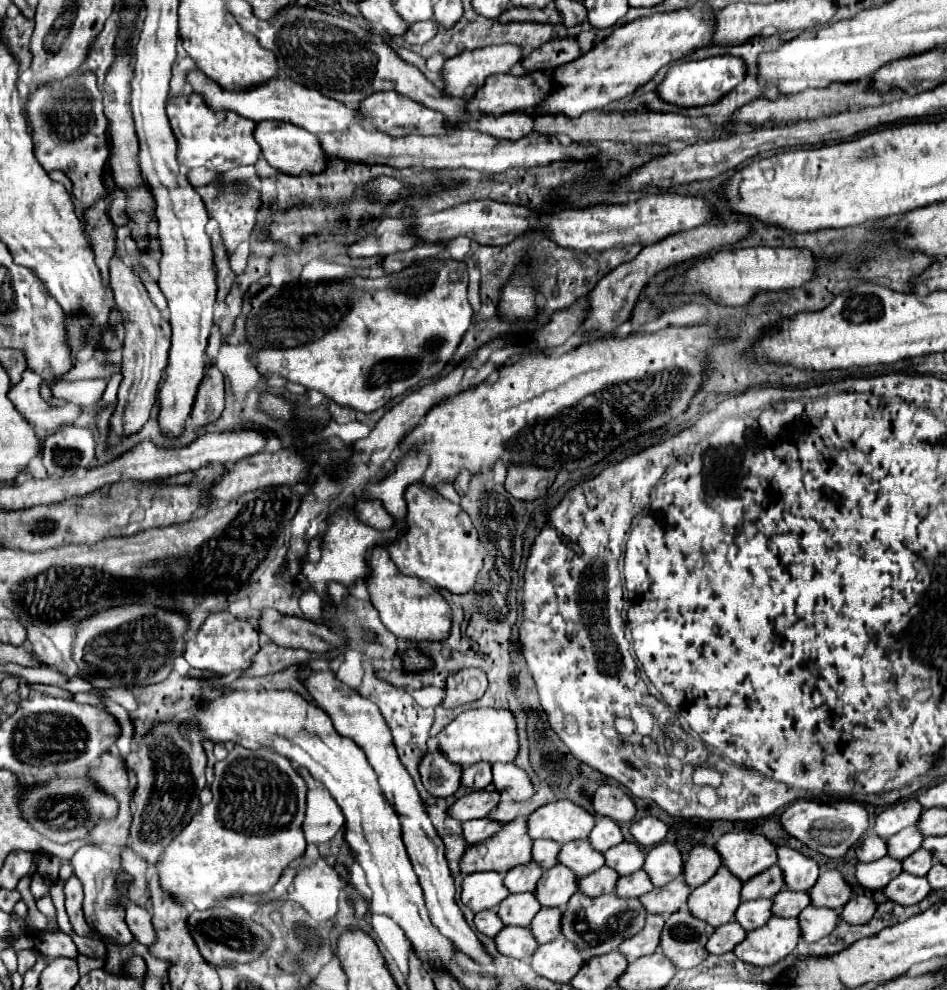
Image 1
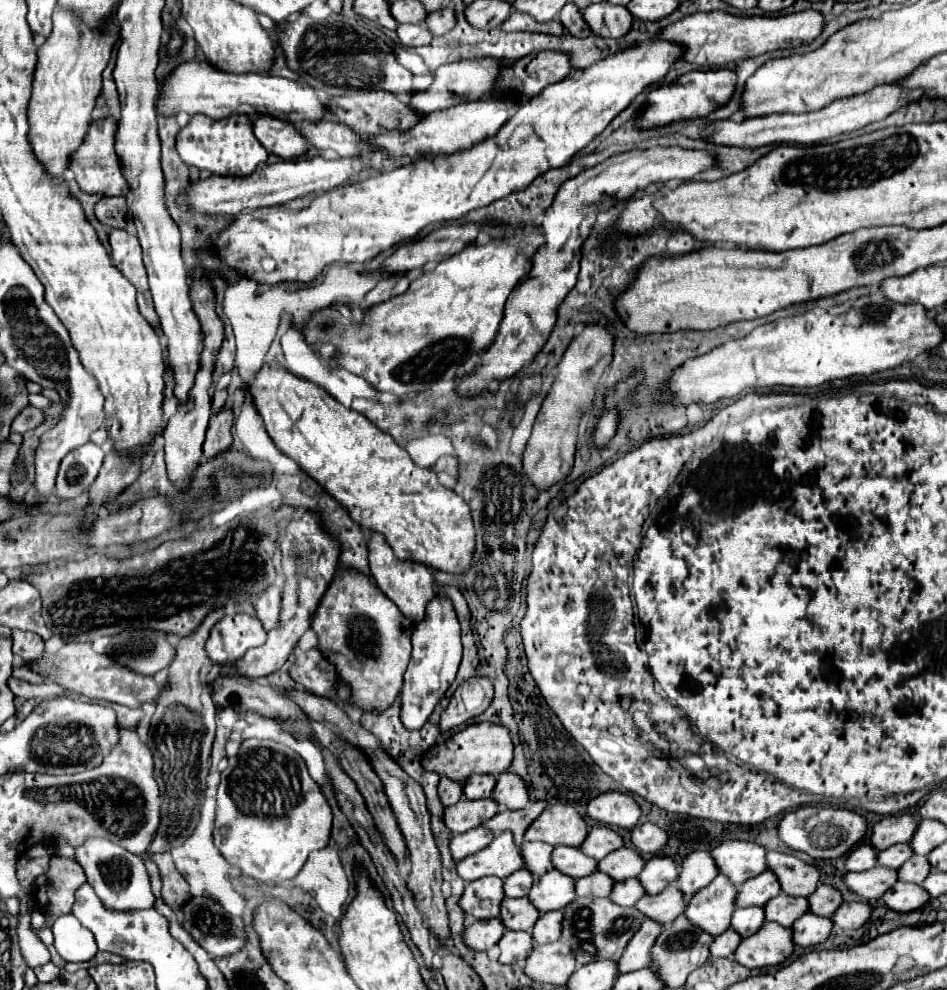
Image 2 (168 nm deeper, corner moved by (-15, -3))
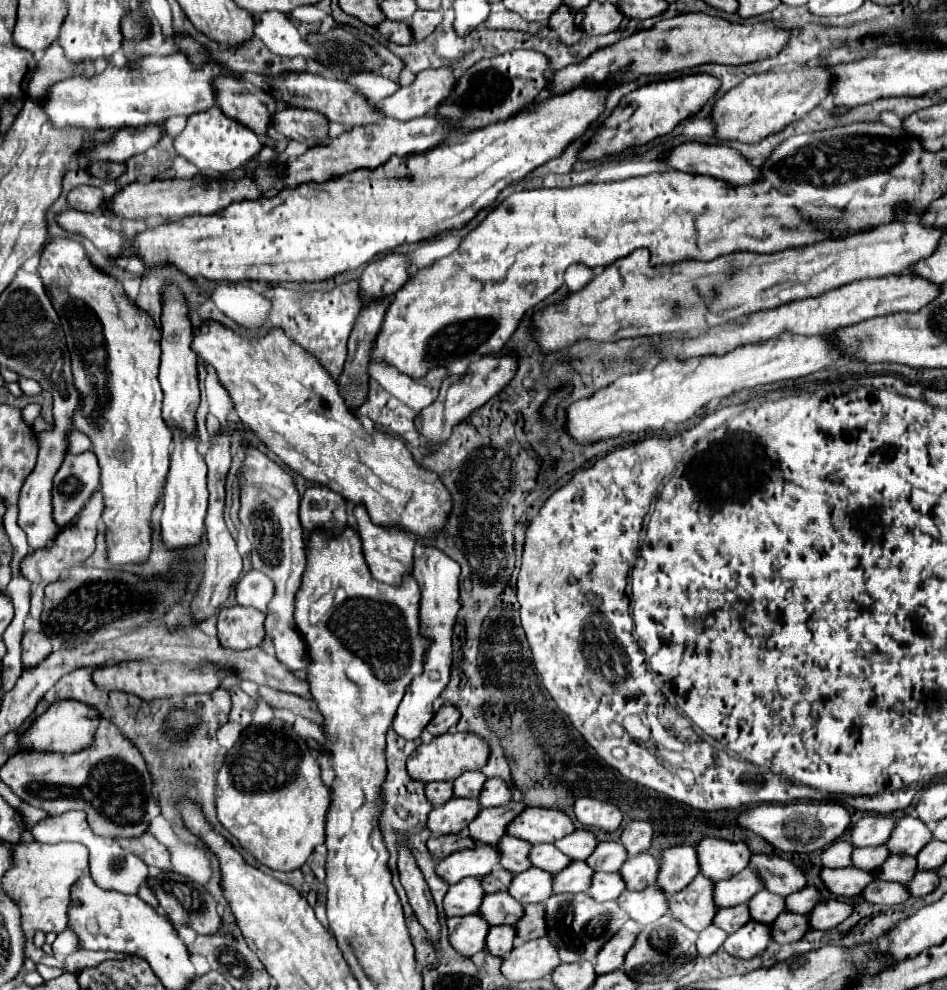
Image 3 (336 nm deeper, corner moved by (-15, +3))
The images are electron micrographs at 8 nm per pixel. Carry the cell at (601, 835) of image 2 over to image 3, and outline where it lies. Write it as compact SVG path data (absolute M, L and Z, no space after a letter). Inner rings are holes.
M585 828L575 830L567 838L561 838L561 840L555 842L555 846L573 860L587 860L593 854L597 844L599 844L597 836L591 830L585 830Z

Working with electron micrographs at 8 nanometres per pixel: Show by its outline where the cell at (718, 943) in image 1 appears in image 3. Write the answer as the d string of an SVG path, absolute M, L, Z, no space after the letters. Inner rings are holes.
M715 924L709 926L707 930L703 930L699 934L699 940L697 940L699 956L715 954L715 950L719 950L725 940L727 940L727 934L723 934L723 930L719 930L719 926L715 926Z

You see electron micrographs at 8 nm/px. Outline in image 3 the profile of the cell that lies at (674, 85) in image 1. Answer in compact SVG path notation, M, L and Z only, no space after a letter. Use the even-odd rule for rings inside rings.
M687 74L671 80L651 82L637 88L635 92L629 92L621 98L613 114L601 124L591 144L587 144L587 148L581 152L581 160L593 160L611 152L621 152L623 148L641 146L671 132L679 122L695 116L717 94L719 88L721 82L711 74Z

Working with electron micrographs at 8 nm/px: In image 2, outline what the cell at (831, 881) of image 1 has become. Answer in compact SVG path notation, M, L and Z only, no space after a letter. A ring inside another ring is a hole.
M821 884L807 900L809 900L809 912L829 918L829 916L833 916L835 908L839 908L841 894L835 888Z

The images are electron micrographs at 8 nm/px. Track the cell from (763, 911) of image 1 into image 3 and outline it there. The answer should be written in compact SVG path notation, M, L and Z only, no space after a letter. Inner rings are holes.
M739 904L739 906L733 906L733 908L719 908L717 914L715 914L715 924L721 926L727 934L737 932L749 920L751 920L751 914L749 914L747 904Z

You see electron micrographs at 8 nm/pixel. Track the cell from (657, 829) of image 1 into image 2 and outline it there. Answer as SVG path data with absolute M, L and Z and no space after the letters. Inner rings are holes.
M645 822L645 824L637 824L631 830L631 842L635 846L635 850L639 850L641 854L653 854L659 852L665 844L667 844L667 832L663 832L659 826Z

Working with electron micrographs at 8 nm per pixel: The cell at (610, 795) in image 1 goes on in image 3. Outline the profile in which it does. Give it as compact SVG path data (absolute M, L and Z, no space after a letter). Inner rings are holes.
M583 796L575 800L575 816L583 826L601 828L605 832L615 832L623 820L623 812L611 804L591 796Z

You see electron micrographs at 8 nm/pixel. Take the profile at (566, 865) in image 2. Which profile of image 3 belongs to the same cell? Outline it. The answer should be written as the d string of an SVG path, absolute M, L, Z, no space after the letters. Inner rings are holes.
M535 844L531 848L529 860L533 866L543 868L551 874L567 868L567 862L571 862L571 858L567 858L555 844Z

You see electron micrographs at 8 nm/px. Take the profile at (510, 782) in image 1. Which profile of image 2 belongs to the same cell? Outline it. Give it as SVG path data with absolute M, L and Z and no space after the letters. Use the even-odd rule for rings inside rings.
M503 772L499 774L497 784L493 788L493 800L499 806L505 806L509 810L519 810L519 808L525 808L525 804L529 802L529 794L519 776Z

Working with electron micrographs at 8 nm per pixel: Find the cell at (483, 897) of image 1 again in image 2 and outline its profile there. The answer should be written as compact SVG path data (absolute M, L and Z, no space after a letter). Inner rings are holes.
M495 876L469 882L459 898L459 906L465 914L475 918L497 918L499 904L503 900L503 880Z

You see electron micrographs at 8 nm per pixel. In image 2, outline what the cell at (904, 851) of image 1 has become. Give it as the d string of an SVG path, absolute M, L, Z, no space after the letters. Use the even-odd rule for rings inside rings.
M895 844L891 848L885 848L885 850L877 852L877 864L887 866L887 868L899 868L911 856L913 856L913 852L907 844Z

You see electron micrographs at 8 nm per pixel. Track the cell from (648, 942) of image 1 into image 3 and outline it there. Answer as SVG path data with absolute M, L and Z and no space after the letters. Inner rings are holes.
M621 932L615 934L615 938L611 938L609 942L605 942L605 946L599 950L597 956L597 964L595 970L597 974L607 974L611 970L619 970L623 968L625 962L625 954L629 952L629 948L635 944L635 934L633 932Z

